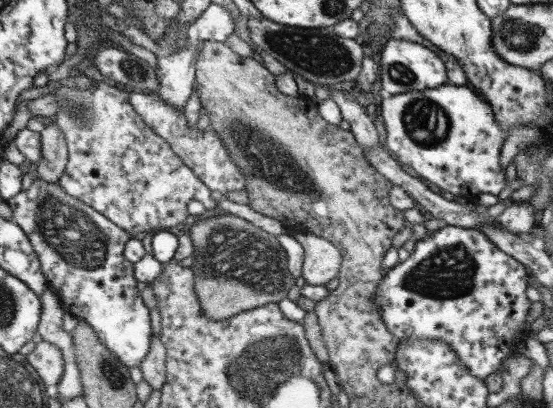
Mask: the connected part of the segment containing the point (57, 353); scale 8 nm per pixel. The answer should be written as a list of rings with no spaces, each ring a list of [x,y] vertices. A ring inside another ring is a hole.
[[[52,342],[35,343],[33,350],[26,354],[26,360],[50,391],[59,383],[63,375],[64,360],[61,351]]]

